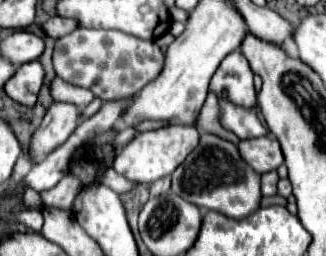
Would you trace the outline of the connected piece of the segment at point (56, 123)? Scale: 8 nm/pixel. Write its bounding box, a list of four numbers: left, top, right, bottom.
[30,102,82,160]

